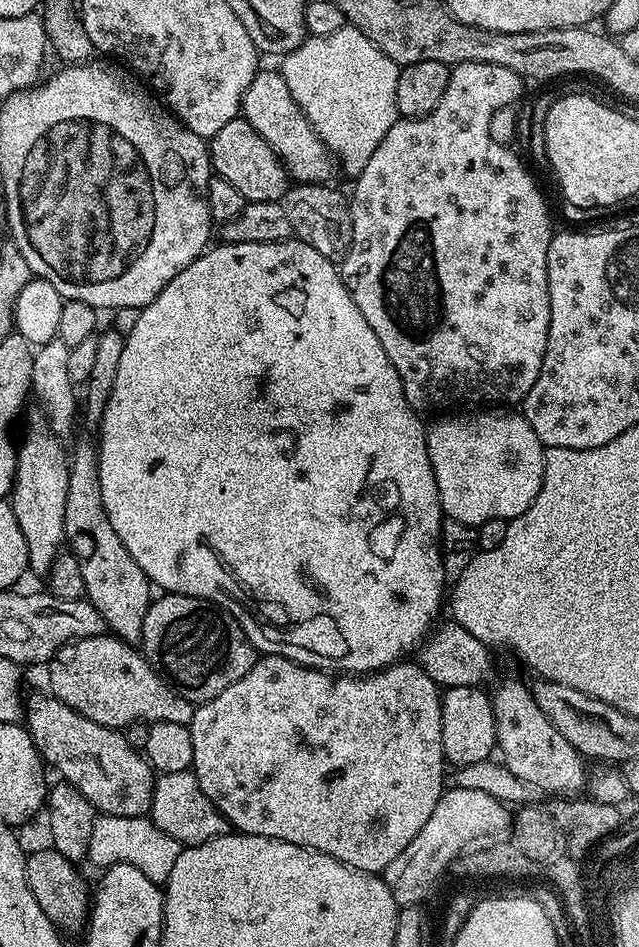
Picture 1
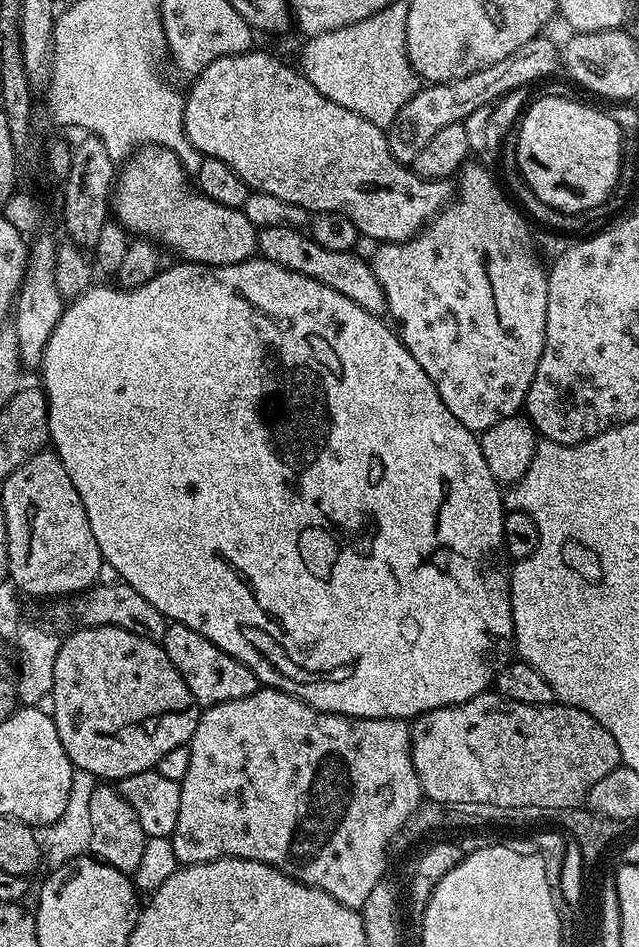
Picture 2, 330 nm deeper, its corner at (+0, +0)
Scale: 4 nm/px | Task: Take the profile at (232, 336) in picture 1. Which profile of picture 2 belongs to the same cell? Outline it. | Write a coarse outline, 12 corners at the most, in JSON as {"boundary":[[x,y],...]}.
{"boundary":[[263,258],[65,307],[103,563],[320,712],[514,652],[501,485]]}

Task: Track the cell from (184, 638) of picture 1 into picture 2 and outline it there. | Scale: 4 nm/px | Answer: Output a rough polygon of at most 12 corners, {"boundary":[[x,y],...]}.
{"boundary":[[190,626],[162,647],[197,705],[246,698],[260,680]]}

